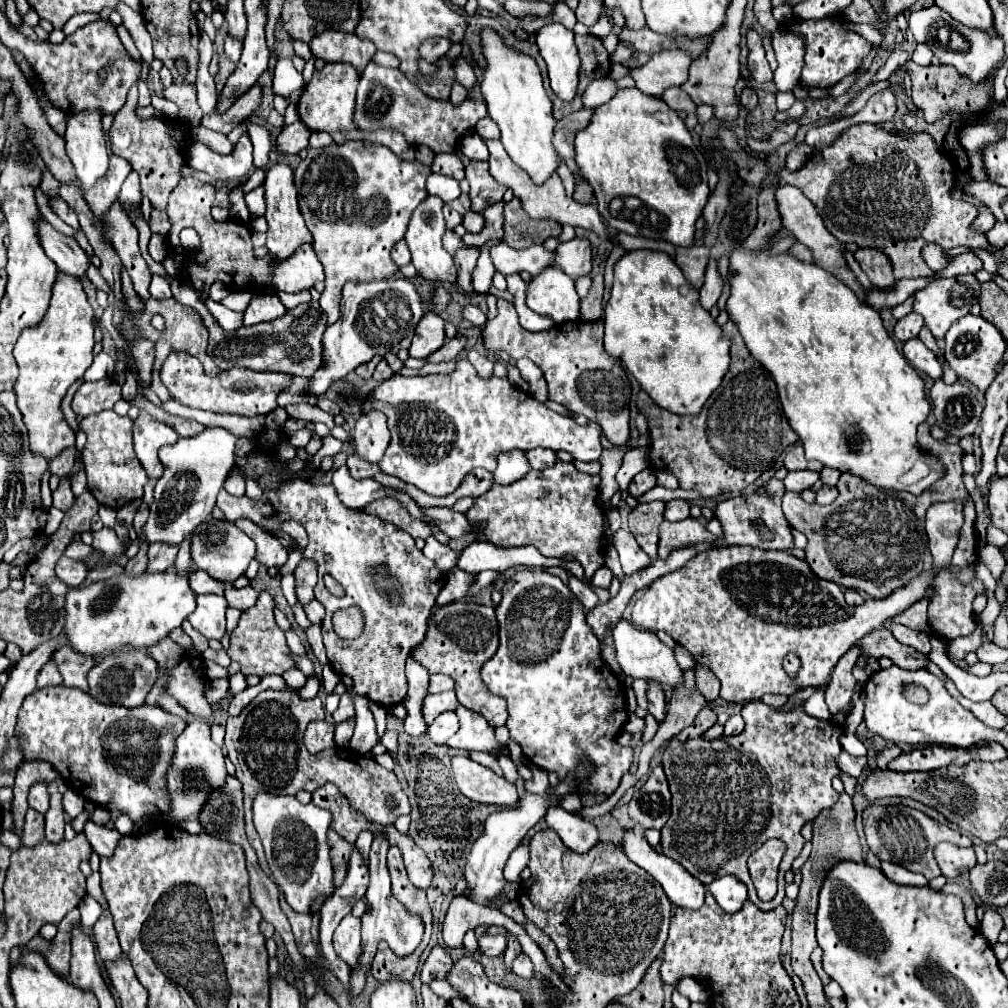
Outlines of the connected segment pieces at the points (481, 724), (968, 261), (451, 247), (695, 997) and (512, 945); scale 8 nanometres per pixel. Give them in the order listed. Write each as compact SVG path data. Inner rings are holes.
M458 705L456 715L460 721L460 729L456 735L448 739L447 745L466 751L484 751L484 753L498 753L502 747L494 739L494 729L486 725L484 717L478 717L478 713Z
M968 251L968 253L956 255L954 261L950 263L950 269L944 269L936 277L954 277L954 275L962 275L962 273L976 273L980 269L982 269L982 261L972 251Z
M446 231L446 237L444 237L444 247L446 247L446 251L448 251L450 255L456 255L456 251L458 251L458 249L464 249L466 245L464 245L462 237L458 237L454 231Z
M684 977L680 983L678 983L678 991L682 993L682 995L686 995L690 1001L706 1001L708 999L708 991L706 991L706 987L702 985L702 983L698 983L698 981L692 981L690 977Z
M507 933L507 938L508 947L504 954L504 964L506 972L508 973L512 971L513 961L520 953L522 953L522 948L518 939L514 935Z

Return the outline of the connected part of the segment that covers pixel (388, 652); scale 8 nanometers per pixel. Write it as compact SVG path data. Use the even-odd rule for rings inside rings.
M301 479L280 483L274 489L264 489L262 499L258 501L246 495L234 497L222 489L218 495L218 507L228 521L248 517L270 533L280 533L282 523L292 519L306 529L310 541L304 549L304 557L318 565L320 581L314 593L326 609L322 637L332 669L354 679L354 693L384 707L398 705L406 695L404 665L408 651L424 637L428 613L446 579L446 575L438 573L434 563L416 549L414 539L400 527L382 521L376 515L366 515L360 509L346 507L338 499L334 485ZM324 555L330 555L330 561L324 561ZM324 573L330 573L344 587L344 597L332 597L326 591L322 581ZM352 605L362 609L366 627L358 639L342 639L332 629L332 613Z

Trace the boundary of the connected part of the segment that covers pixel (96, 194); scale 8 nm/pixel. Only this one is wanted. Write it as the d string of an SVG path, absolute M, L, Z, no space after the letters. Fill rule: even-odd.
M112 155L108 173L102 177L102 181L98 181L98 185L94 185L94 189L90 189L90 193L84 193L84 199L88 201L90 209L94 209L94 215L98 219L102 219L102 213L110 209L112 201L118 197L120 187L130 171L132 171L132 165L126 159Z

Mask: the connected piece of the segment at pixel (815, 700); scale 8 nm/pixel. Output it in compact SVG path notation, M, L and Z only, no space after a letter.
M828 681L818 689L818 693L814 693L814 695L804 703L804 711L806 711L806 713L810 713L810 717L816 717L816 719L822 720L830 720L832 717L824 698L826 685L828 685Z

